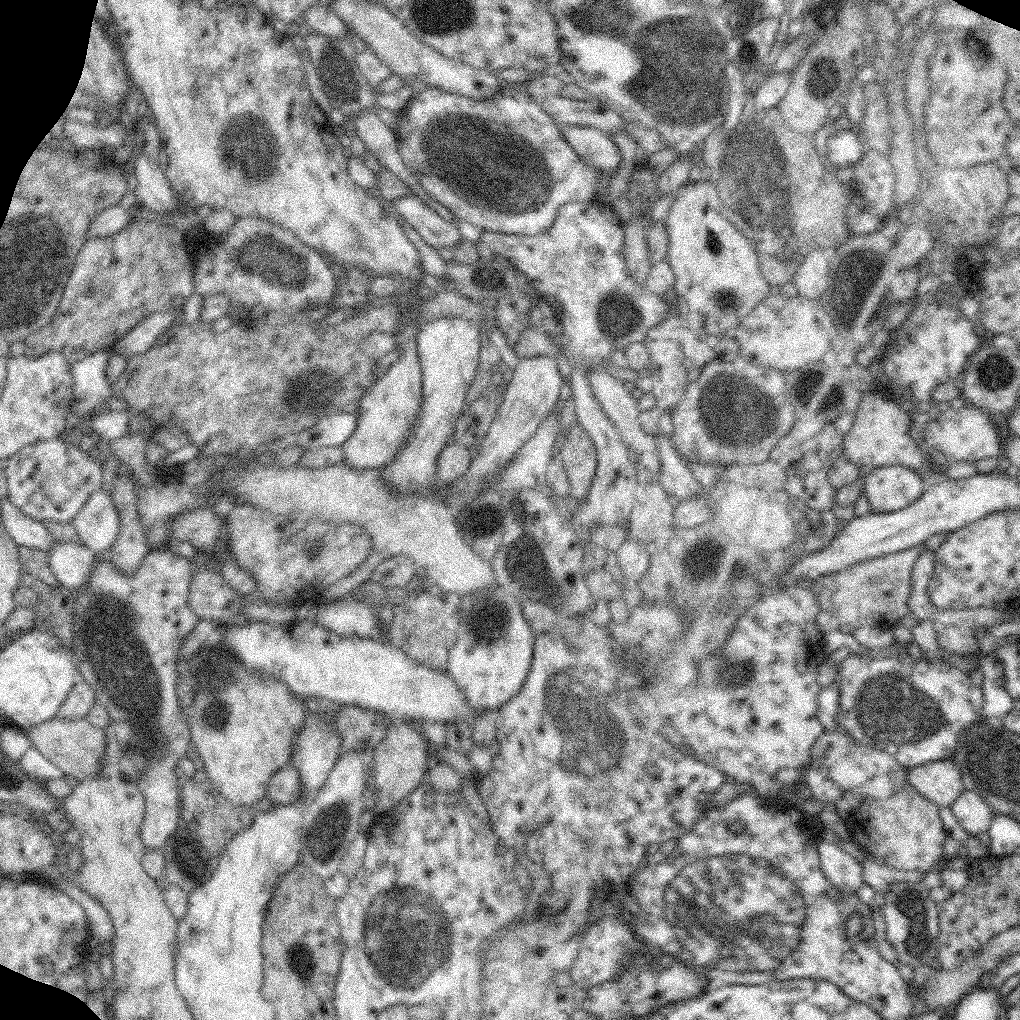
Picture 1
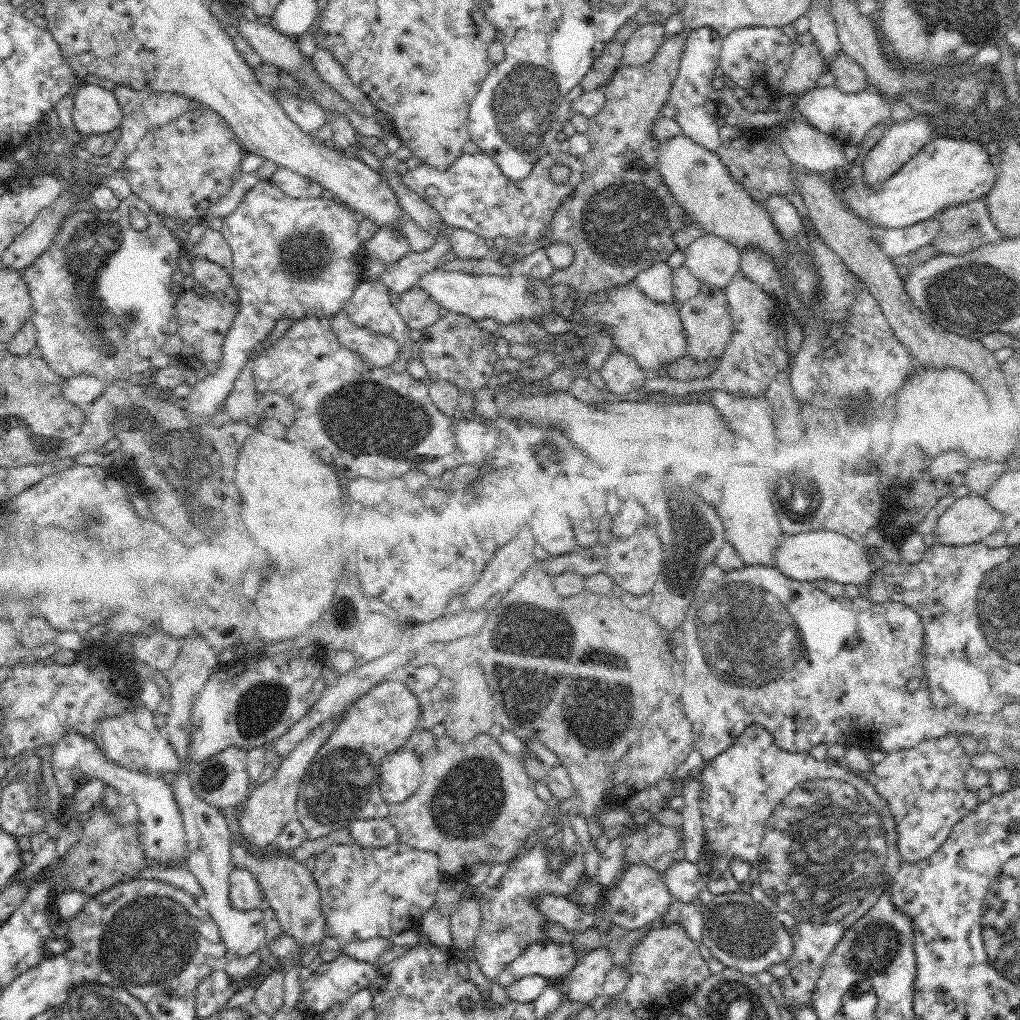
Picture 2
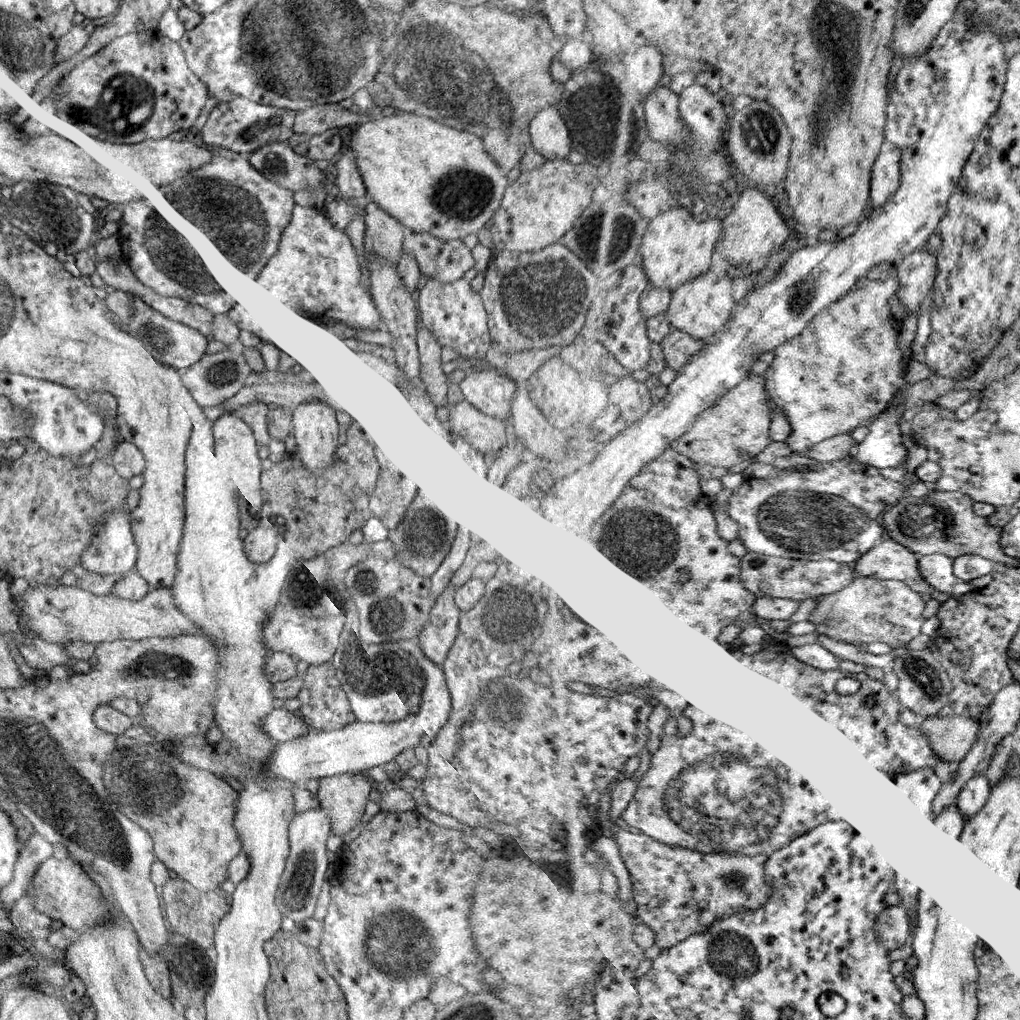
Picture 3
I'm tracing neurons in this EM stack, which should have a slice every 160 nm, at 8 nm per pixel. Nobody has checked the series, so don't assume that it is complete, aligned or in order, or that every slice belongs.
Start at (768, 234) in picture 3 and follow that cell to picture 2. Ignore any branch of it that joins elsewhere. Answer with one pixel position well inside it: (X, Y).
(271, 805)

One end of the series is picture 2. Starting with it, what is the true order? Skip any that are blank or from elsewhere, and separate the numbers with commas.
2, 1, 3

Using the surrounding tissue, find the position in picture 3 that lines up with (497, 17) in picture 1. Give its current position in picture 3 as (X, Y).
(156, 84)

